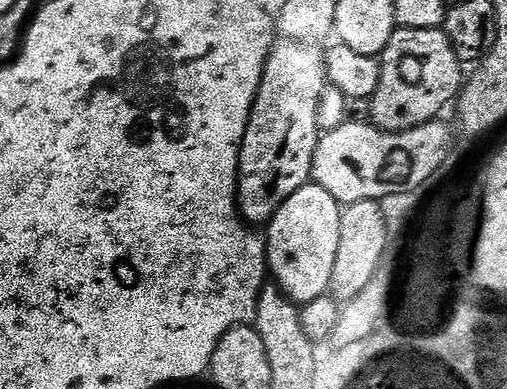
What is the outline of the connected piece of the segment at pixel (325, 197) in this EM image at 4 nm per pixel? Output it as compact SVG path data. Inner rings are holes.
M308 183L295 191L267 222L267 268L270 276L275 276L276 288L292 304L313 302L330 290L329 278L337 253L341 213L342 206L329 191Z

